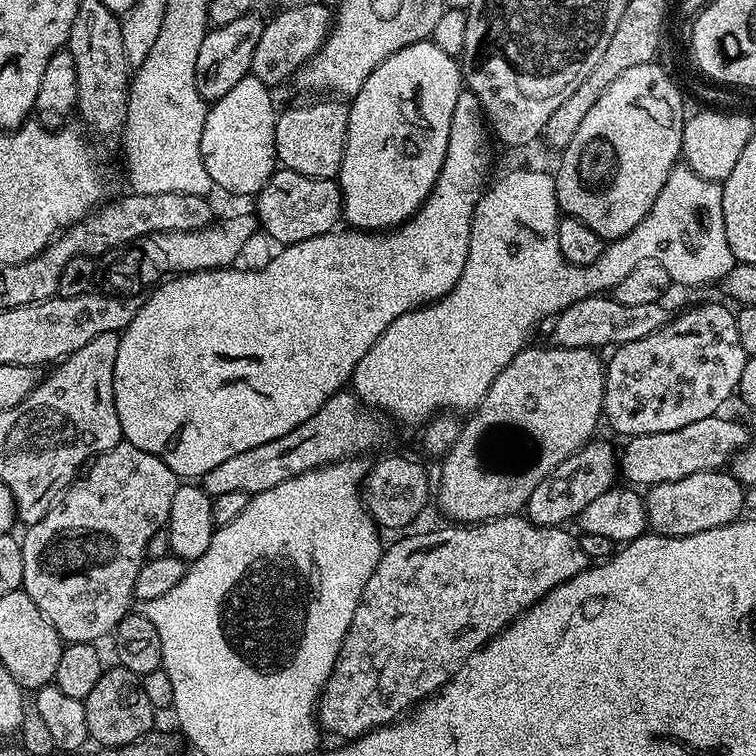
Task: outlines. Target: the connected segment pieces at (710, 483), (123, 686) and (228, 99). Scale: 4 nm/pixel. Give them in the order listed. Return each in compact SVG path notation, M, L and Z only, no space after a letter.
M717 470L714 472L699 472L686 478L678 478L674 482L653 484L647 489L646 503L648 506L648 528L657 536L689 536L702 534L702 530L714 530L727 524L733 524L741 519L744 508L745 485L739 484L732 477L731 471Z
M119 666L109 667L98 678L94 690L84 701L86 710L86 726L89 737L97 745L109 748L110 746L122 746L126 742L134 742L134 738L142 738L147 732L153 731L152 715L154 709L150 698L146 698L141 677L134 675L130 670Z
M245 78L233 86L230 94L215 101L206 114L206 126L202 126L202 166L206 166L206 174L210 174L213 185L224 192L233 192L236 196L255 197L256 193L266 186L272 173L277 171L276 143L274 130L278 108L272 105L272 96L269 85L255 78Z

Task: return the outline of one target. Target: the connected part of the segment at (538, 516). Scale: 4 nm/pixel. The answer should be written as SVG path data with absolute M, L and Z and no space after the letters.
M601 438L593 439L591 442L584 445L583 448L580 448L576 453L574 453L570 458L566 458L566 462L562 462L555 470L548 475L546 478L542 478L542 482L538 482L538 487L534 490L534 494L530 494L528 499L528 505L525 508L524 514L525 517L531 521L534 525L542 525L544 527L559 527L569 523L568 520L572 521L579 517L582 510L586 510L586 506L590 506L590 502L594 502L594 498L598 498L598 494L606 494L606 490L610 490L618 480L618 452L617 449L612 449L606 441L600 440Z

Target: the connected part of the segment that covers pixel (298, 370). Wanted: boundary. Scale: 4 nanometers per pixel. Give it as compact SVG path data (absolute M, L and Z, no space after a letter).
M462 90L458 94L458 102L454 102L454 118L450 118L450 142L446 142L446 158L430 194L424 204L403 224L391 230L366 232L363 230L333 230L318 238L306 238L306 242L290 244L279 249L280 253L265 268L254 269L231 266L212 271L185 272L165 279L159 286L147 293L143 306L134 314L134 322L120 333L118 358L114 362L114 402L118 410L118 422L122 426L122 437L127 443L138 446L138 450L146 450L154 454L170 470L174 470L181 478L202 478L214 466L234 458L234 454L243 454L246 450L254 450L254 446L262 446L262 442L274 442L274 438L282 438L282 434L290 434L294 426L302 426L310 414L318 414L320 407L334 393L341 391L351 381L358 362L362 362L366 350L374 346L380 335L402 314L414 308L425 307L443 296L459 281L462 270L466 266L466 258L470 250L470 230L472 215L476 209L488 180L488 167L492 164L492 144L490 128L486 123L483 108L473 92Z

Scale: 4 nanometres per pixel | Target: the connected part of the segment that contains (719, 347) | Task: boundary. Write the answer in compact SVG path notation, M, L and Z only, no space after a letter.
M700 304L689 312L684 312L680 317L669 319L654 334L646 334L646 338L638 338L638 342L626 342L615 349L612 357L607 357L604 370L604 410L602 413L606 424L609 424L616 432L621 432L624 438L641 436L642 434L662 434L670 430L682 430L682 426L690 426L690 422L702 422L702 418L710 418L721 411L720 408L739 389L742 370L746 366L749 353L742 346L742 338L738 334L736 325L736 313L730 307L723 308L720 304Z

